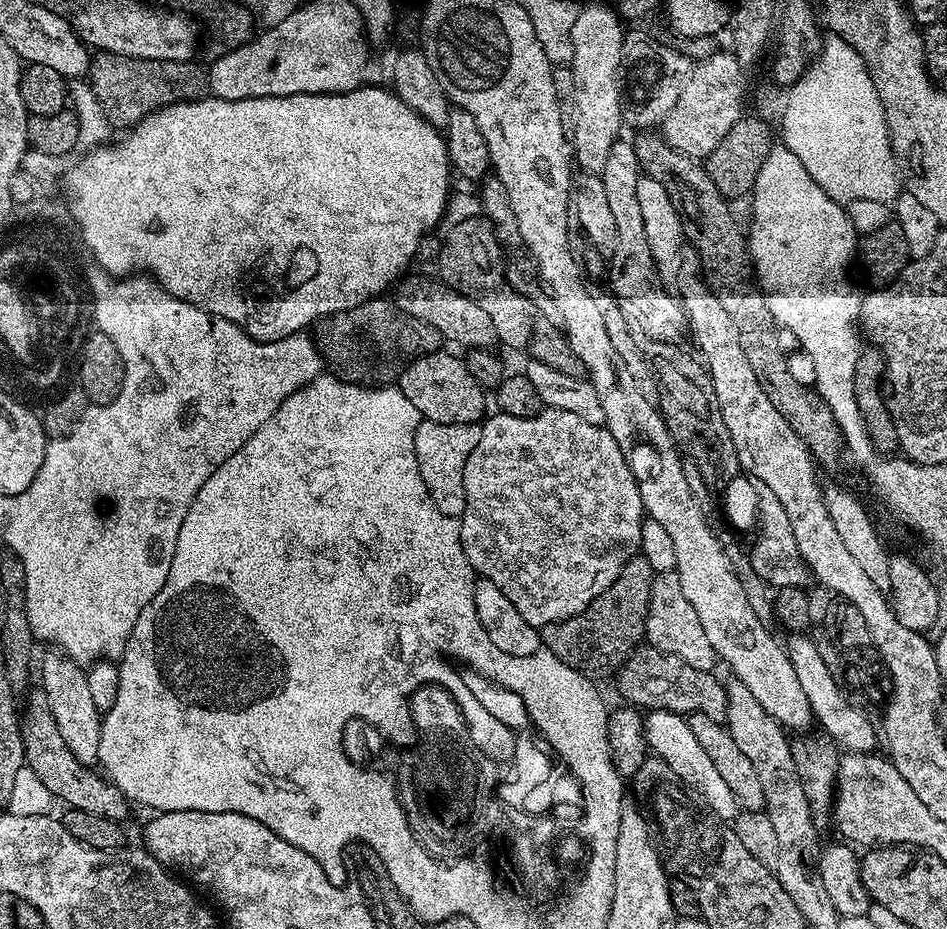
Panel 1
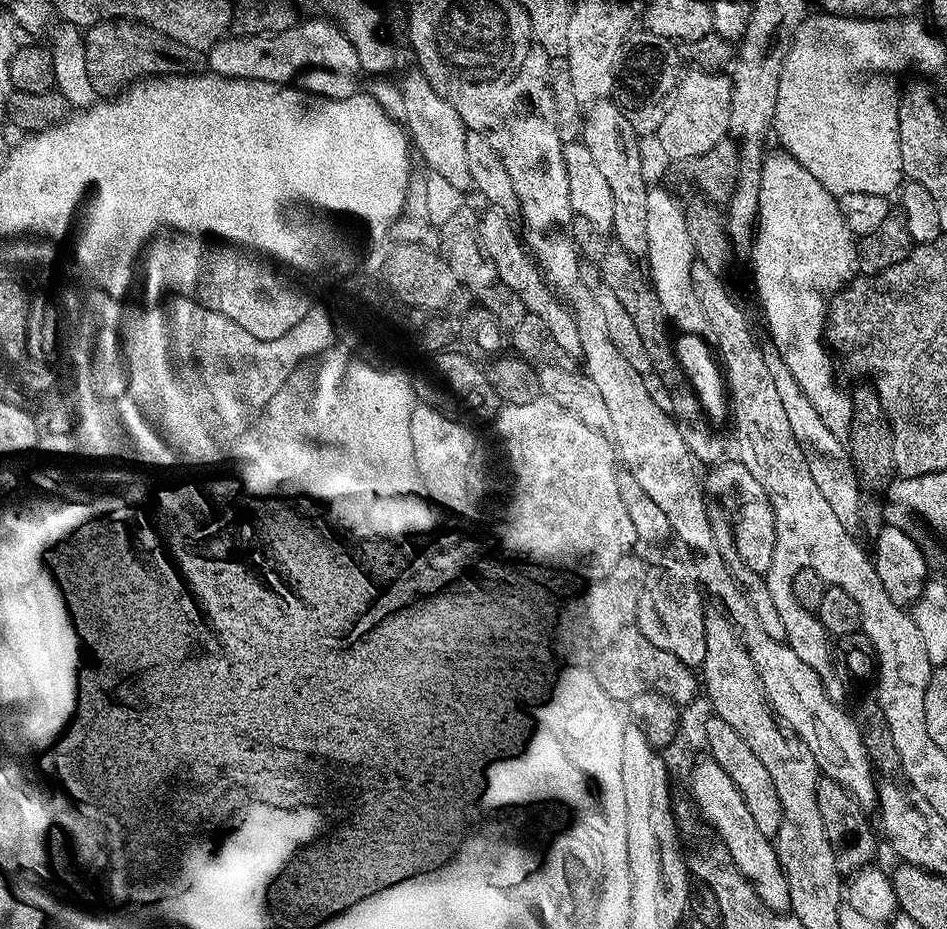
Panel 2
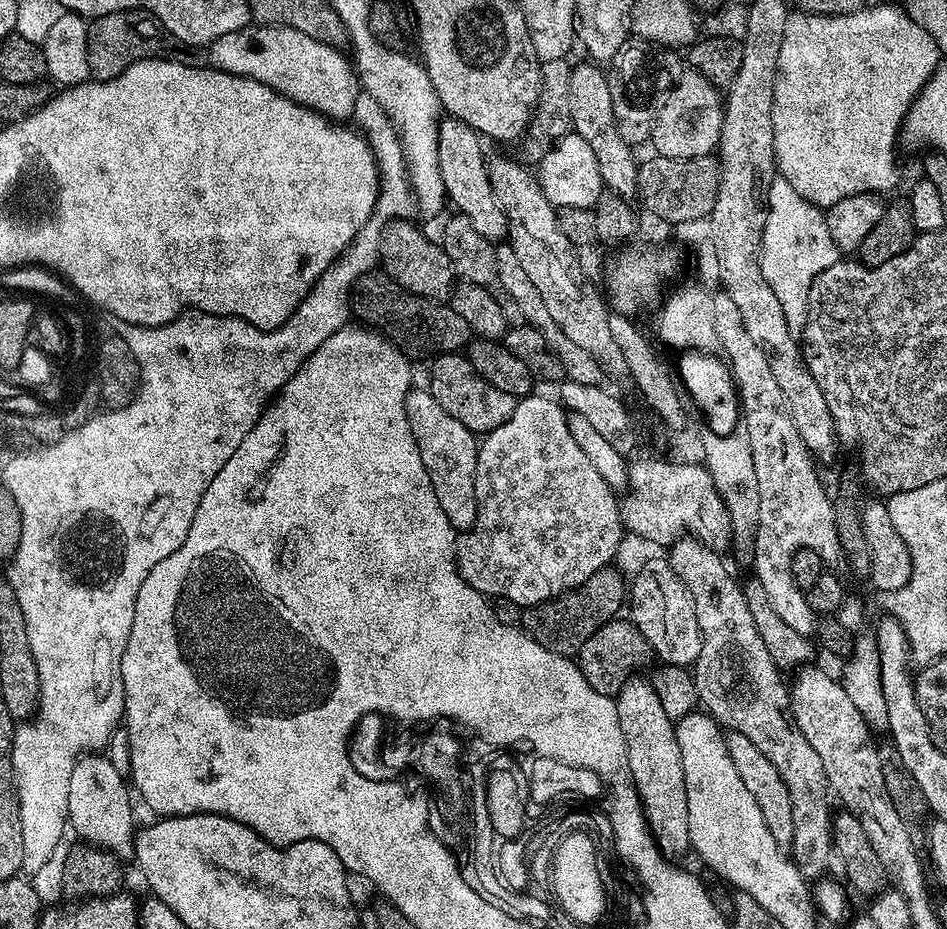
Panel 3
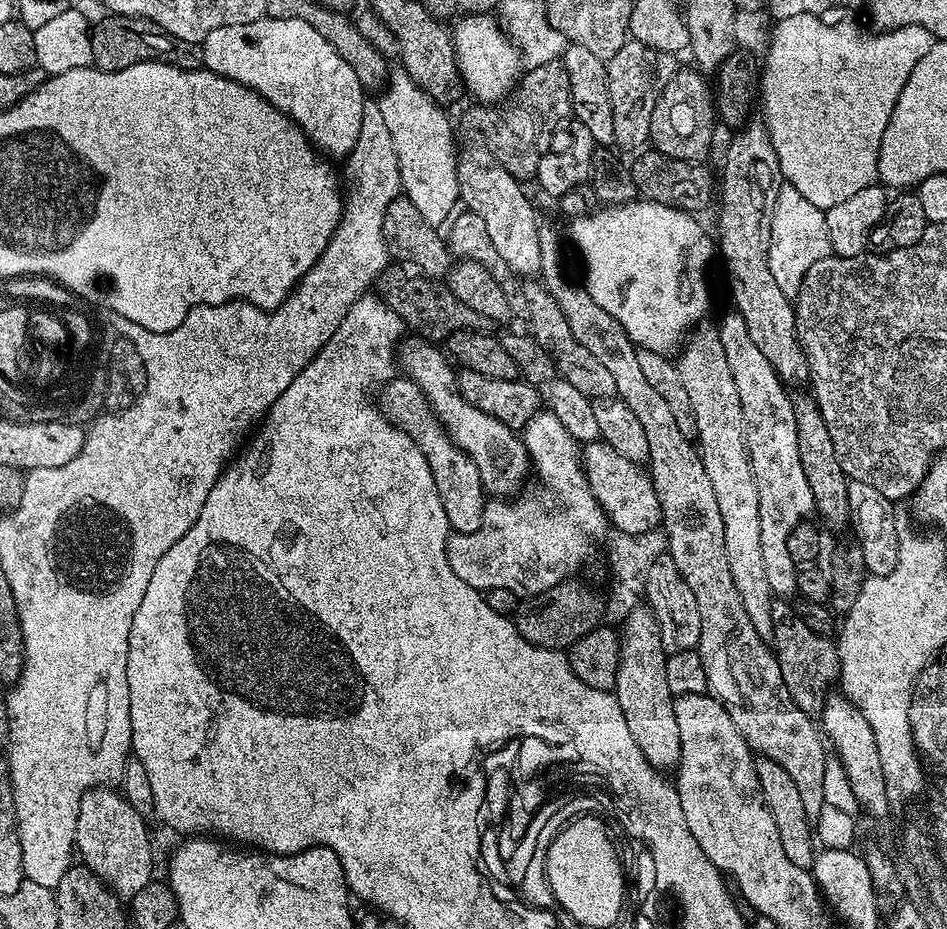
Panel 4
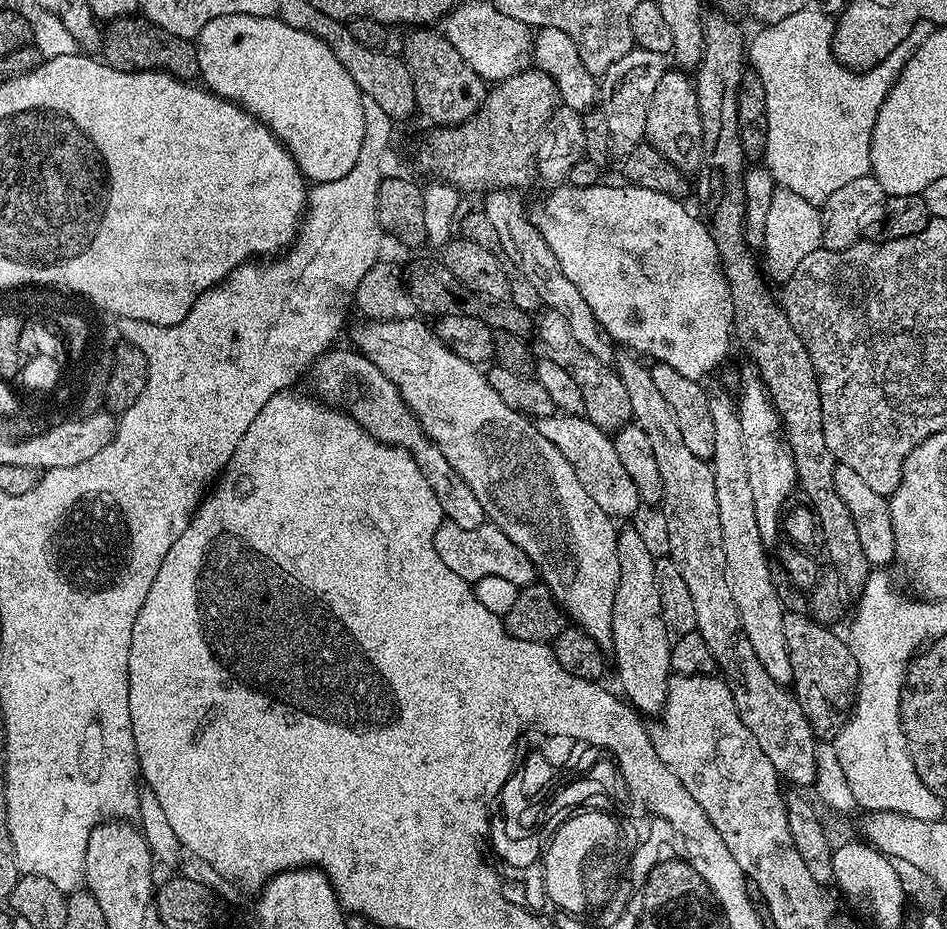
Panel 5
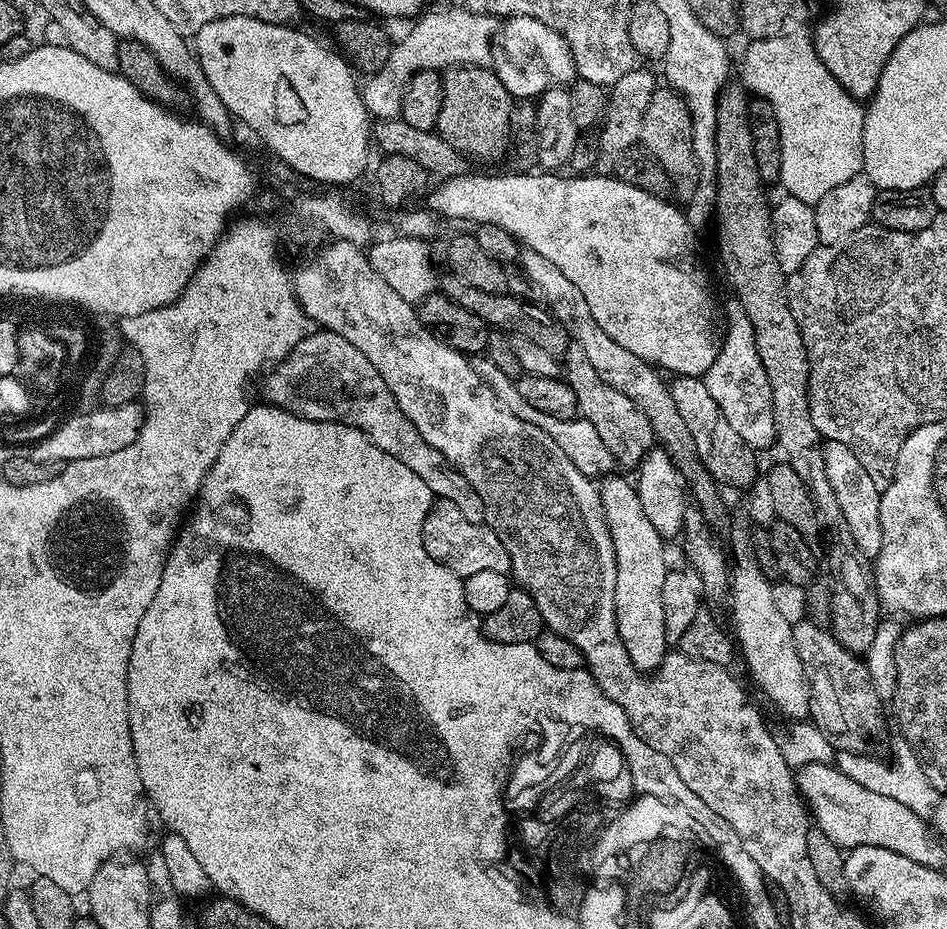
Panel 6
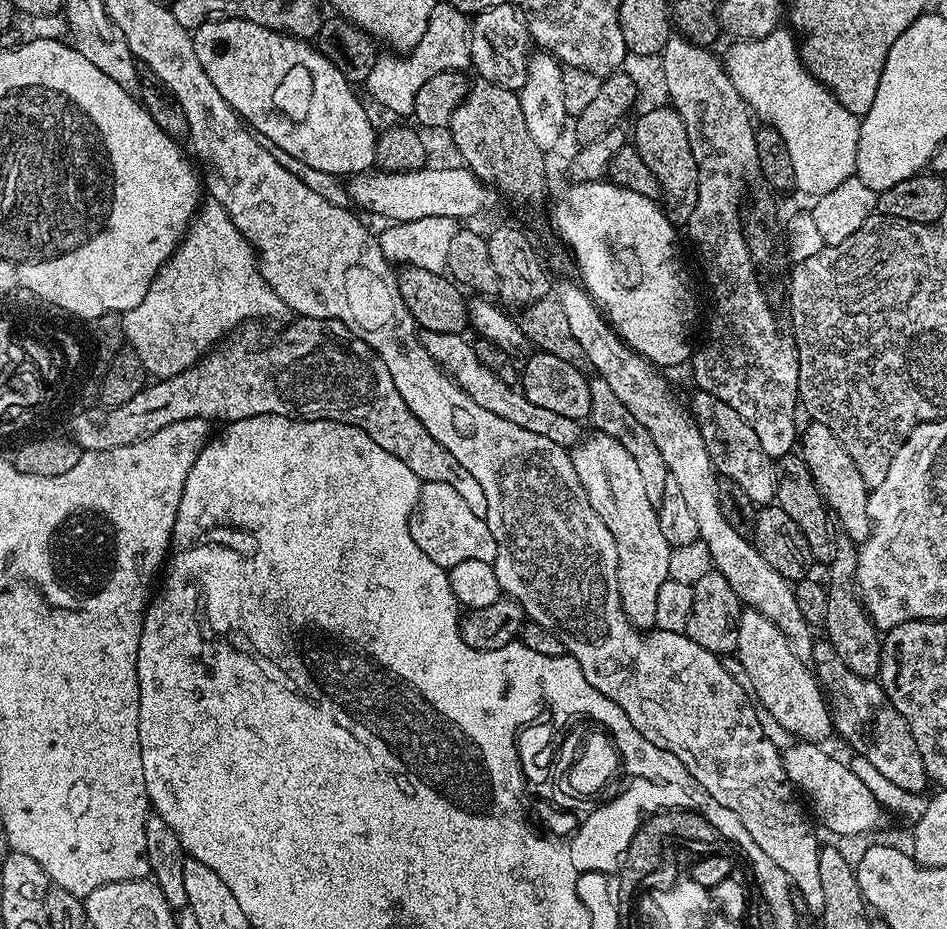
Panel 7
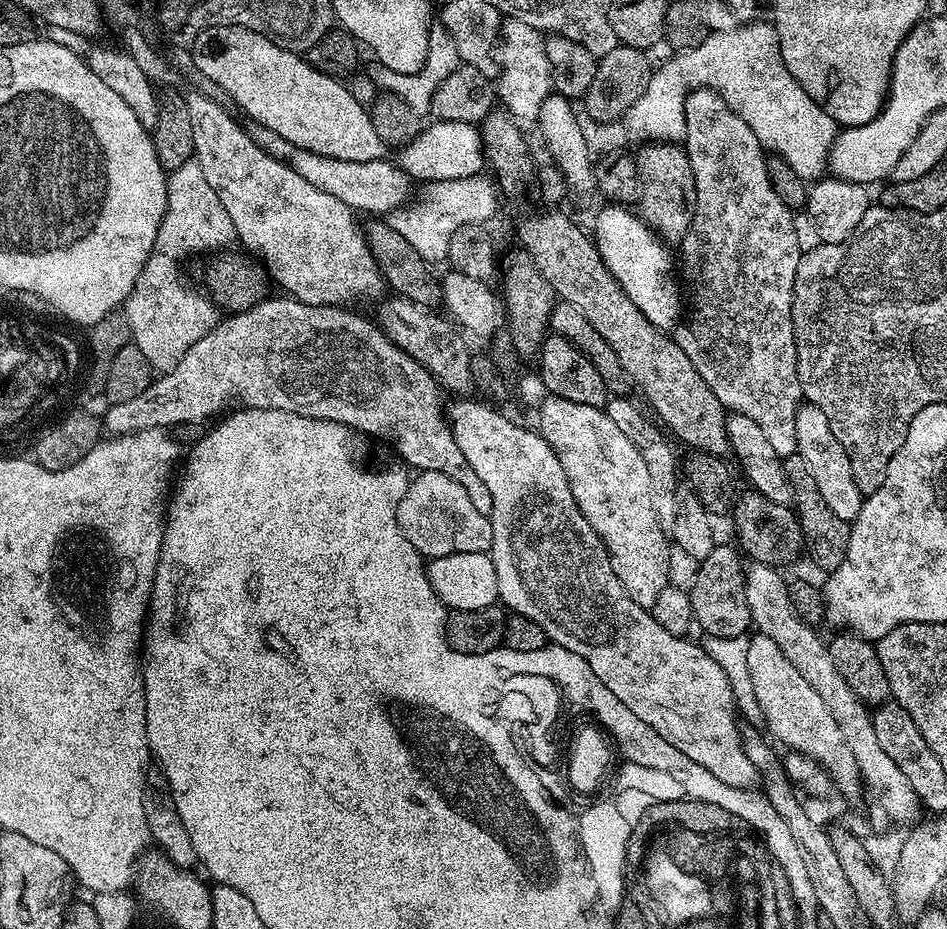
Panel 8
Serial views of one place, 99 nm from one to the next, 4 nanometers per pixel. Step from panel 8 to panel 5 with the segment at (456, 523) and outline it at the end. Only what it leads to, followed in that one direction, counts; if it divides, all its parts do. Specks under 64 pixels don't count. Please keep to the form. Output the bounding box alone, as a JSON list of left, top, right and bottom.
[434,522,537,586]

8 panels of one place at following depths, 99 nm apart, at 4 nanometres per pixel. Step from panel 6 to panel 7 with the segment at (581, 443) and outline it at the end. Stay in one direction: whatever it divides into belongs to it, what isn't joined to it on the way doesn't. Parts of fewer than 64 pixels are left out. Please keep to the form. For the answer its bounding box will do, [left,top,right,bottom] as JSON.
[422,332,581,449]

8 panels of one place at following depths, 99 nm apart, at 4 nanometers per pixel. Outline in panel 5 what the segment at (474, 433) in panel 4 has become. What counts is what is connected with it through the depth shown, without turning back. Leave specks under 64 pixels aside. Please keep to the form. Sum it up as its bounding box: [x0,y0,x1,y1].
[355,318,620,649]

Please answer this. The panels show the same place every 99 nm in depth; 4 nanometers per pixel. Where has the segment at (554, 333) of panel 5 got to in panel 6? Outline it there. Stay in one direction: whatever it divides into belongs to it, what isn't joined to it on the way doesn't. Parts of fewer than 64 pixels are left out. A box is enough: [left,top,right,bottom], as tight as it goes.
[562,346,654,466]

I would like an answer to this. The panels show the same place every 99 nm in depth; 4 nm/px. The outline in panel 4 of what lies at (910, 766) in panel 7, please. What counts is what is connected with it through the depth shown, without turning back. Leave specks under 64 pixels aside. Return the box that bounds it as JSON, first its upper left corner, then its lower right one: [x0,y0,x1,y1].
[770,614,840,714]

